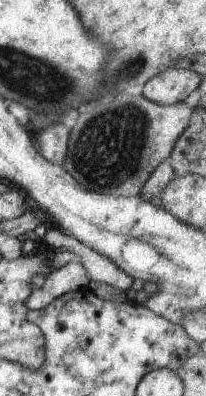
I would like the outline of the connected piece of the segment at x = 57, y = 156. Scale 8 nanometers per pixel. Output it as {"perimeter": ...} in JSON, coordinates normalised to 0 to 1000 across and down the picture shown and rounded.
{"perimeter":[[[248,313],[199,333],[160,336],[189,369],[194,391],[223,407],[296,419],[316,379],[325,379],[325,343],[335,343],[335,323],[296,318],[296,313]]]}

